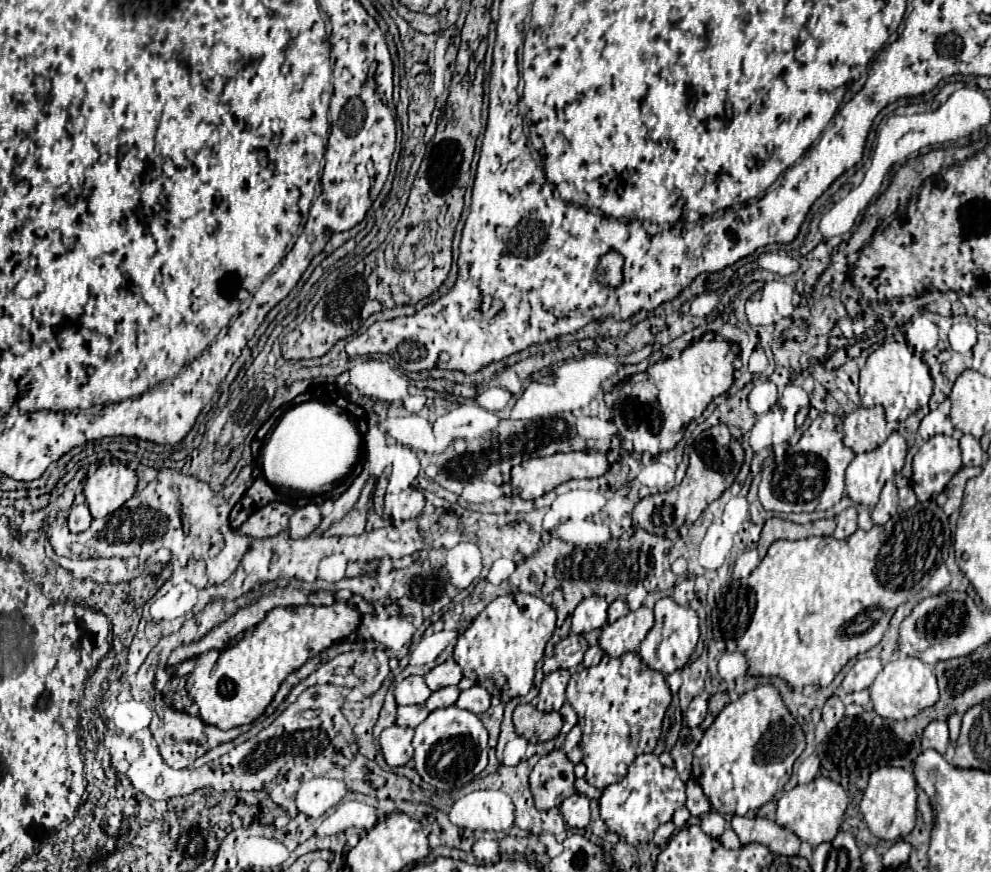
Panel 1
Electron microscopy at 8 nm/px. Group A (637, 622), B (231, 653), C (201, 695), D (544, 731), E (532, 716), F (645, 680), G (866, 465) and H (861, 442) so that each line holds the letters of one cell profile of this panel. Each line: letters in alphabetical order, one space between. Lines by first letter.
A
B C
D E
F
G
H

